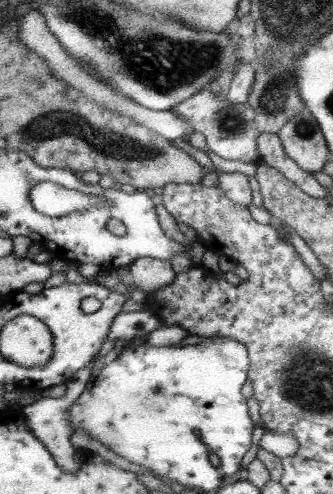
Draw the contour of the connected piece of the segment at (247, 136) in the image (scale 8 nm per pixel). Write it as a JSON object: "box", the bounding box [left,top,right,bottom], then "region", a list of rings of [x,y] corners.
{"box":[174,89,260,163],"region":[[[209,89],[194,94],[189,100],[174,107],[177,116],[188,121],[194,129],[206,137],[209,150],[226,160],[245,163],[259,163],[256,139],[260,130],[254,124],[254,110],[248,103],[232,105],[221,97],[216,97]]]}

